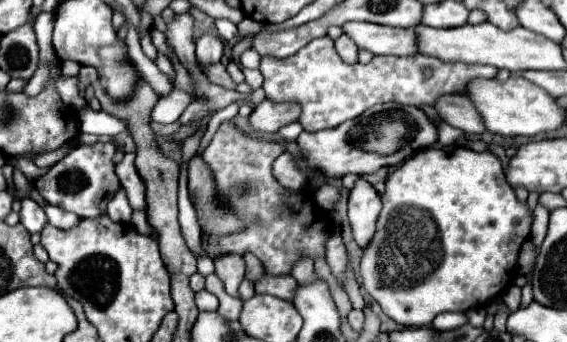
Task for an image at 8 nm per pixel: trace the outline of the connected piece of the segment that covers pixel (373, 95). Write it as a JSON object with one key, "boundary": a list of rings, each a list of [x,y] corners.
{"boundary":[[[323,36],[311,40],[297,54],[287,58],[263,56],[259,66],[265,82],[263,90],[271,102],[291,102],[301,106],[297,122],[305,132],[317,132],[333,128],[339,122],[359,116],[359,110],[367,110],[377,102],[399,102],[411,106],[431,106],[445,94],[467,94],[467,84],[475,78],[495,78],[495,66],[465,66],[443,64],[437,58],[415,56],[373,56],[369,64],[345,64],[333,48],[333,40]]]}

